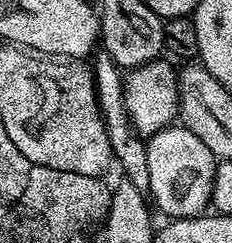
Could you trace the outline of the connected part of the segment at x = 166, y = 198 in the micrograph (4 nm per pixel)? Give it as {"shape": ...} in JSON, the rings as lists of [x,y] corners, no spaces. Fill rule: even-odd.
{"shape":[[[171,124],[149,137],[146,150],[151,181],[148,194],[153,205],[158,205],[170,220],[201,215],[211,205],[216,165],[214,153],[204,148],[204,140],[200,140],[200,136],[196,136],[181,124]]]}

